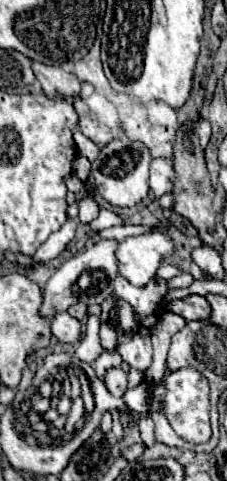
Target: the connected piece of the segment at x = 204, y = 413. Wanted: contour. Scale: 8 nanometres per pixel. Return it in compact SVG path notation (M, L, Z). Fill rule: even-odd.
M187 366L181 370L173 370L163 376L161 380L165 388L165 396L161 400L161 410L167 416L171 428L187 442L199 444L207 442L211 436L211 426L209 426L209 382L207 378L195 368Z

